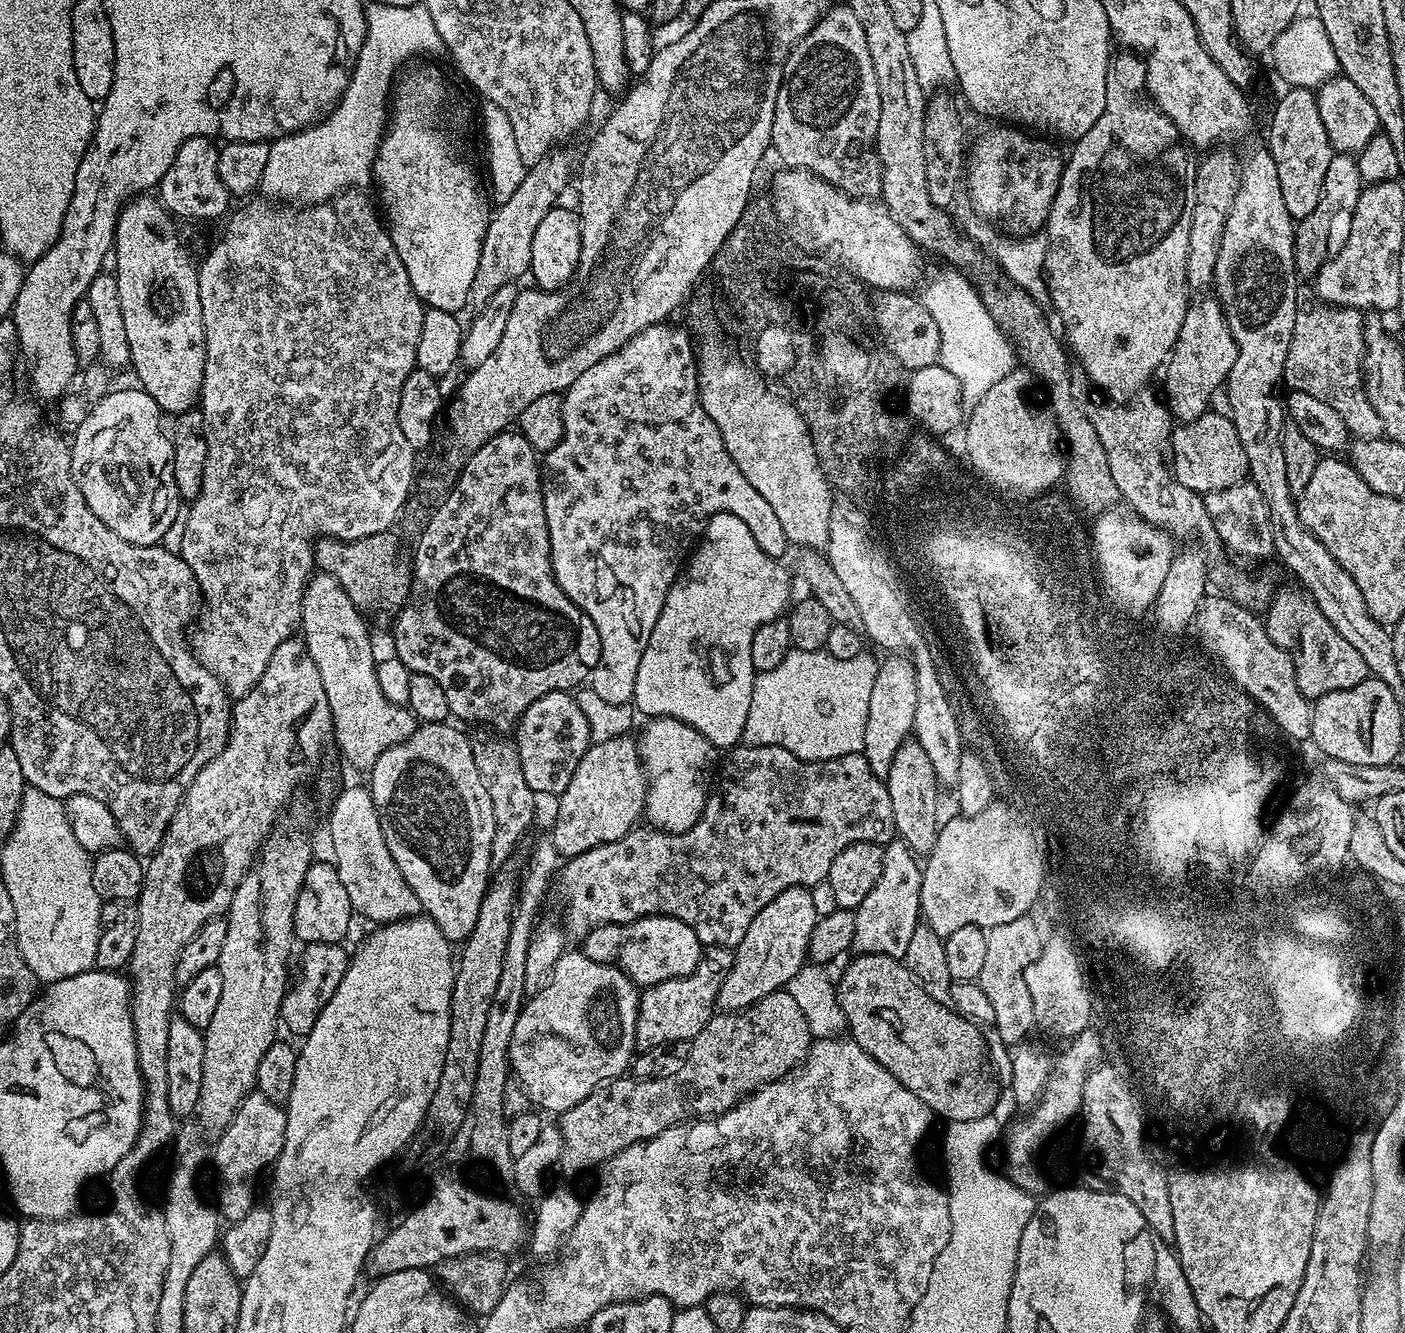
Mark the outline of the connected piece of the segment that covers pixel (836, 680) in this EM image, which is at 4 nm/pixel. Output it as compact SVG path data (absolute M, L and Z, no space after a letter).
M789 650L774 670L757 672L750 694L750 714L746 714L743 743L782 746L803 760L829 760L855 752L863 753L866 720L870 714L870 690L874 690L878 667L878 660L868 655L839 660L826 650Z

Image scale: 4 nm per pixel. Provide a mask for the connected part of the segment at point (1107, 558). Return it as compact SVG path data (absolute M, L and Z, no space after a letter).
M1131 510L1116 511L1103 513L1097 519L1100 521L1090 528L1090 547L1099 553L1099 565L1104 569L1101 577L1107 578L1108 585L1115 587L1118 602L1125 603L1129 613L1147 613L1163 588L1170 564L1178 555L1178 548L1175 548L1177 545L1173 537L1163 528L1147 524Z

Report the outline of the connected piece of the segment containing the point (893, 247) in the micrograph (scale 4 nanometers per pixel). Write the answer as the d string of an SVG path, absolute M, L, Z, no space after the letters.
M784 166L779 170L770 193L779 205L780 216L803 246L826 250L829 259L841 263L843 268L851 268L853 281L861 281L872 290L907 292L921 283L925 253L894 222L883 203L848 196L804 168Z

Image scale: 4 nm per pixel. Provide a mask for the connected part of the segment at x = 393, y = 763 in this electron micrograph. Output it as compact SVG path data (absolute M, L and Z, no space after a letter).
M448 722L420 724L416 733L410 738L406 738L406 742L402 742L398 746L390 746L390 750L383 752L378 758L378 762L374 762L374 766L370 769L370 777L372 776L370 791L374 806L378 810L378 818L382 822L382 834L386 838L386 846L390 846L390 854L394 858L394 862L398 862L398 870L402 870L402 878L406 878L410 890L414 890L421 909L426 913L428 919L433 920L438 926L438 930L442 930L442 934L448 941L463 942L467 940L478 922L482 898L486 894L488 881L494 872L492 843L496 827L494 826L494 806L490 802L490 794L486 794L486 782L482 778L482 774L478 774L478 762L474 762L473 741L468 740L466 733L459 732L458 729L451 728L450 725L451 723Z

